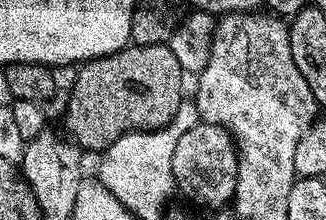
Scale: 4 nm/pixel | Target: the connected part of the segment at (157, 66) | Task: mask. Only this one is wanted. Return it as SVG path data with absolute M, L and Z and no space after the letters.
M133 44L132 46L126 46L119 49L115 54L110 56L100 56L98 60L84 61L77 68L77 77L75 78L75 86L73 91L68 93L67 100L69 105L65 108L65 128L70 132L72 139L75 141L77 148L86 152L95 152L95 154L101 154L115 143L118 138L126 135L128 132L152 132L154 130L164 129L166 124L169 124L175 120L176 112L181 108L181 79L183 79L183 73L180 68L179 62L176 61L176 51L169 44Z

